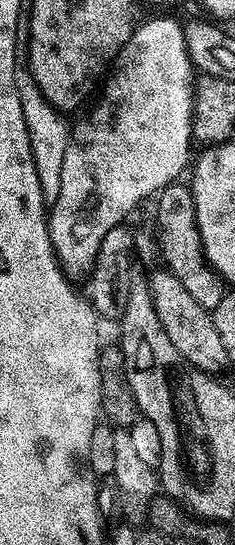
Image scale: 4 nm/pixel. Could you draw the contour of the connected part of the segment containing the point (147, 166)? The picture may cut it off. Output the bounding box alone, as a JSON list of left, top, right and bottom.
[48,19,192,281]

